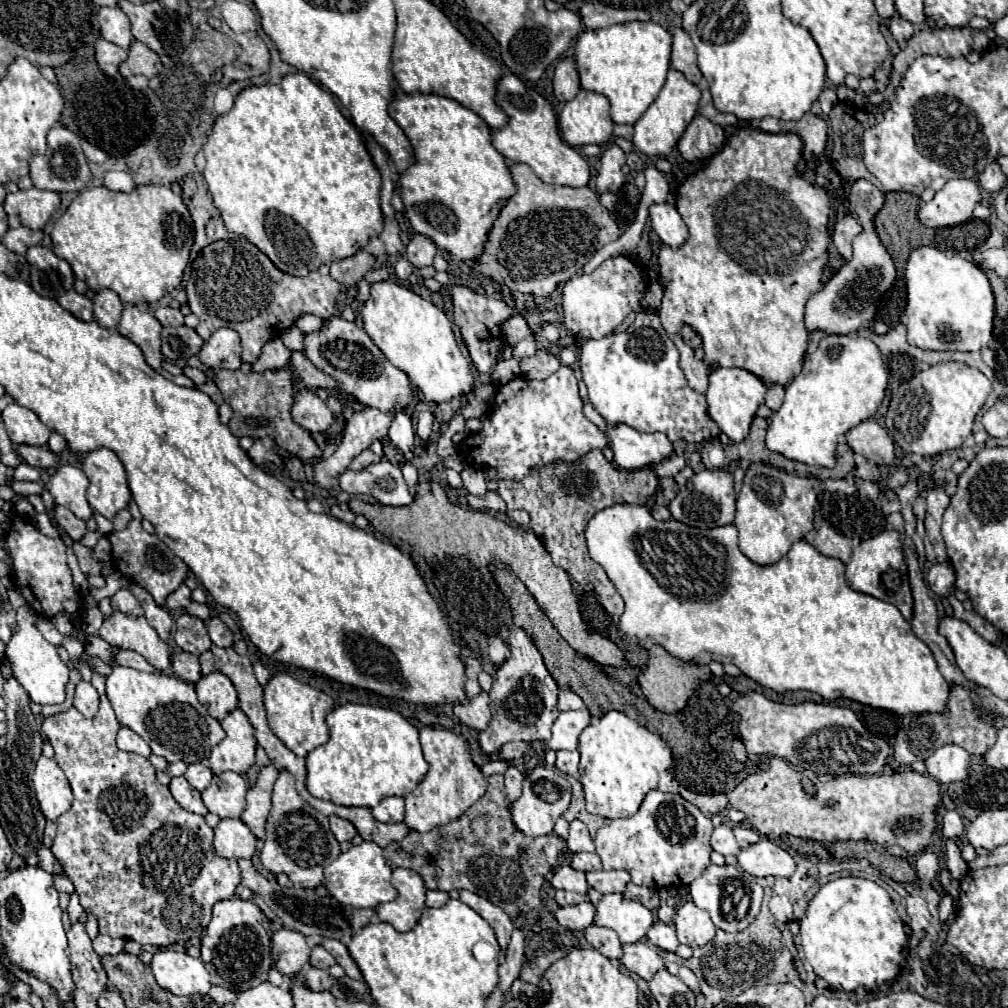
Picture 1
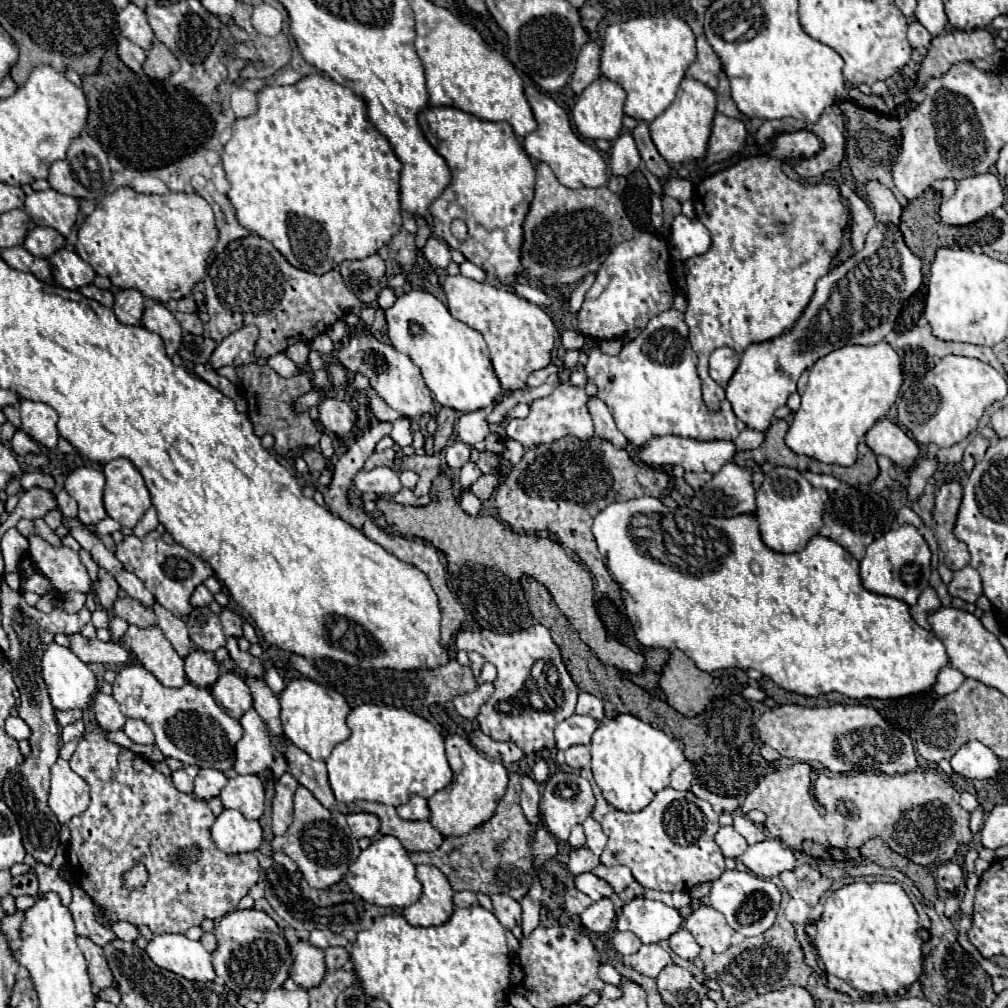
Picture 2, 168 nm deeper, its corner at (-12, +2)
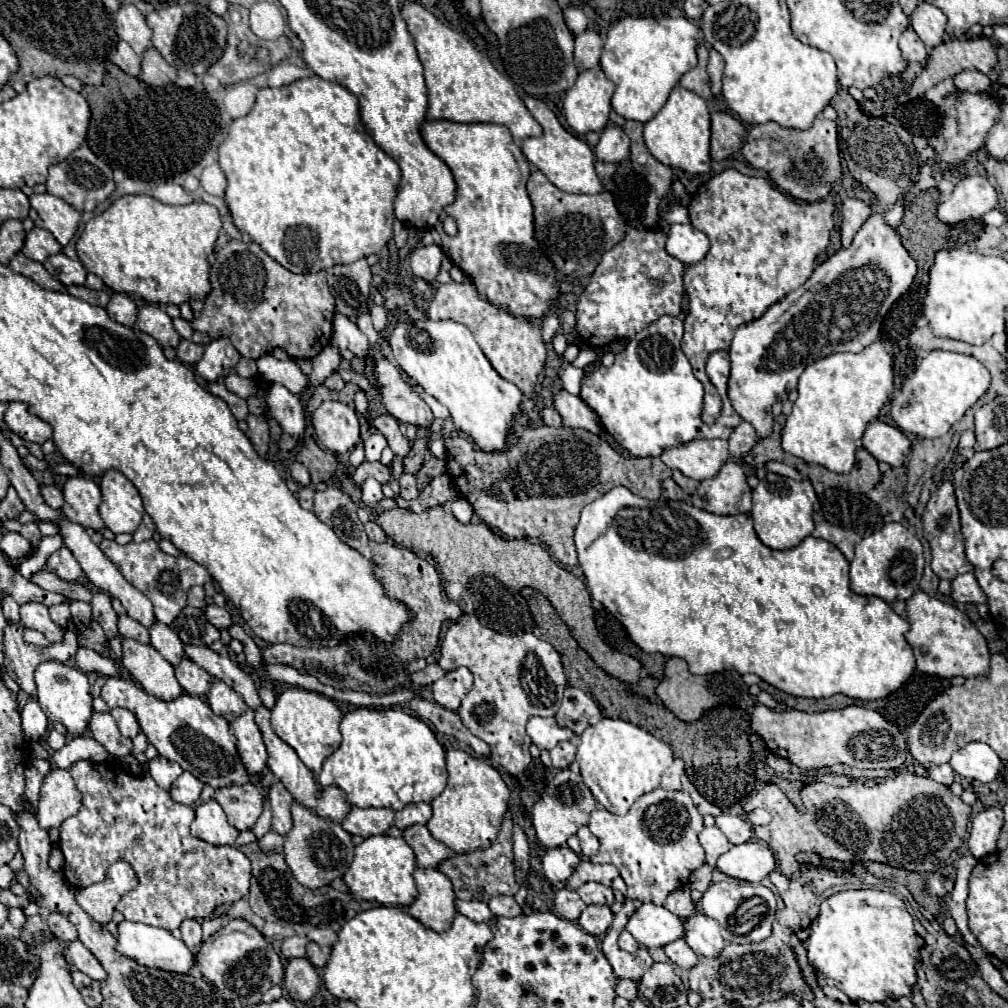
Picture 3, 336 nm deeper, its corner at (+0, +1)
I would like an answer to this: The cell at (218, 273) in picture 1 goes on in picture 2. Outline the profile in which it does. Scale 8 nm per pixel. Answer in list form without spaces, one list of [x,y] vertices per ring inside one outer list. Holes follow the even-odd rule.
[[[248,235],[244,239],[236,239],[228,243],[228,247],[216,255],[212,261],[208,275],[204,279],[204,295],[206,295],[206,311],[210,315],[210,321],[204,325],[204,335],[220,343],[226,335],[238,331],[242,325],[254,323],[260,329],[260,337],[256,341],[254,355],[256,357],[272,357],[276,353],[282,353],[288,345],[294,343],[308,343],[314,335],[322,333],[332,325],[342,313],[350,313],[356,307],[362,307],[362,301],[344,285],[340,271],[332,269],[324,275],[314,275],[308,271],[300,271],[292,267],[280,251],[274,249],[272,243],[258,235]]]

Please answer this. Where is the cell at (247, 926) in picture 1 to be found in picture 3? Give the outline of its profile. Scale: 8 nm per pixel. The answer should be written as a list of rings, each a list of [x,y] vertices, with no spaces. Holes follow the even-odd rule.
[[[230,920],[216,934],[212,934],[198,952],[198,970],[226,996],[226,1000],[238,1000],[240,1004],[254,1006],[262,994],[272,986],[282,984],[282,962],[272,944],[246,920]]]

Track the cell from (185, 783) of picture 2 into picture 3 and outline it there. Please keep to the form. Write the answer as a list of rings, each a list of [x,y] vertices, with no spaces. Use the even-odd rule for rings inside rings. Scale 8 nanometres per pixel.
[[[156,756],[156,758],[152,758],[148,762],[148,774],[154,778],[154,782],[160,788],[168,790],[170,784],[182,774],[182,768],[176,762],[170,762],[170,760],[162,758],[162,756]]]

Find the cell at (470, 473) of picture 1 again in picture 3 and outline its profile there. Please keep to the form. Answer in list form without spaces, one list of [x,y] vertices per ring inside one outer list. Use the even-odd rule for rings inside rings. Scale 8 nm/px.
[[[459,497],[451,504],[452,514],[462,522],[462,524],[468,524],[470,518],[474,514],[474,510],[471,504],[466,500],[465,497]]]

